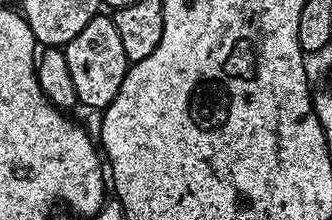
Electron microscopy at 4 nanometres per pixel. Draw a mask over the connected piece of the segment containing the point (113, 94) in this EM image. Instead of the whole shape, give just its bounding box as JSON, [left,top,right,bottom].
[65,16,129,111]

